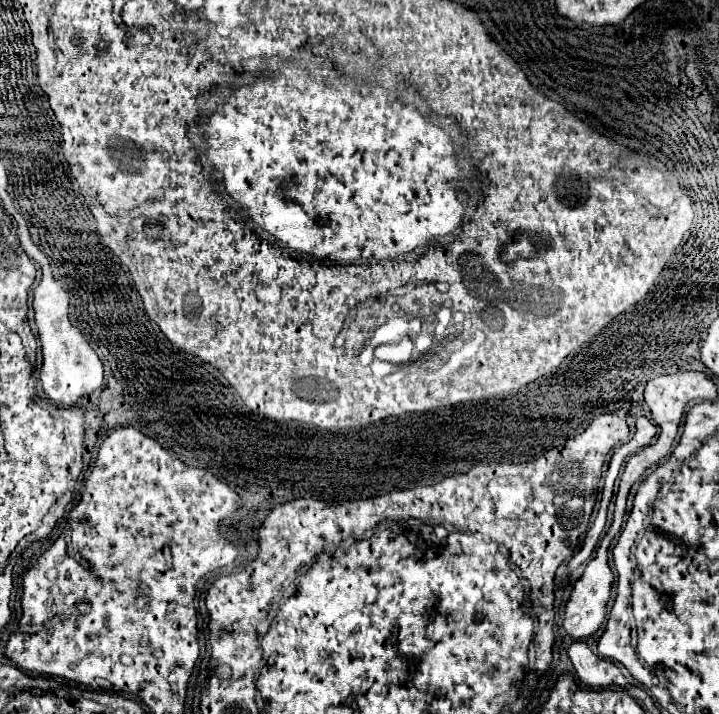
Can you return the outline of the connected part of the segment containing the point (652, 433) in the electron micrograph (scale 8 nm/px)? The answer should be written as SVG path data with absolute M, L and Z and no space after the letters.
M641 416L636 421L636 434L634 437L648 437L648 444L650 445L654 437L657 435L657 428L651 423L649 419Z

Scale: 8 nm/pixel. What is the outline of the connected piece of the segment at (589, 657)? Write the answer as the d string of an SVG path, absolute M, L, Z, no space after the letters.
M585 642L571 644L567 652L569 652L569 658L573 662L573 668L575 668L581 684L585 684L589 688L607 688L611 684L625 688L625 690L631 688L629 680L621 672L621 668L615 662L593 654Z

